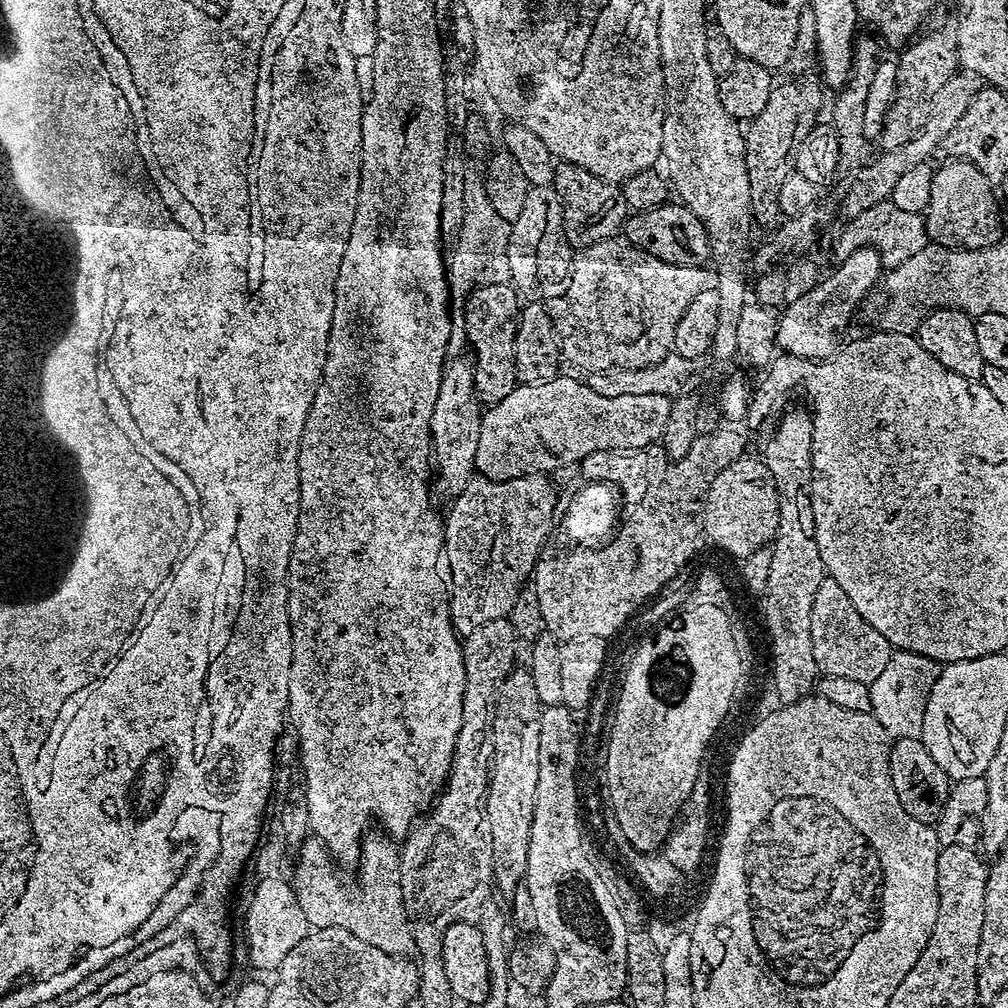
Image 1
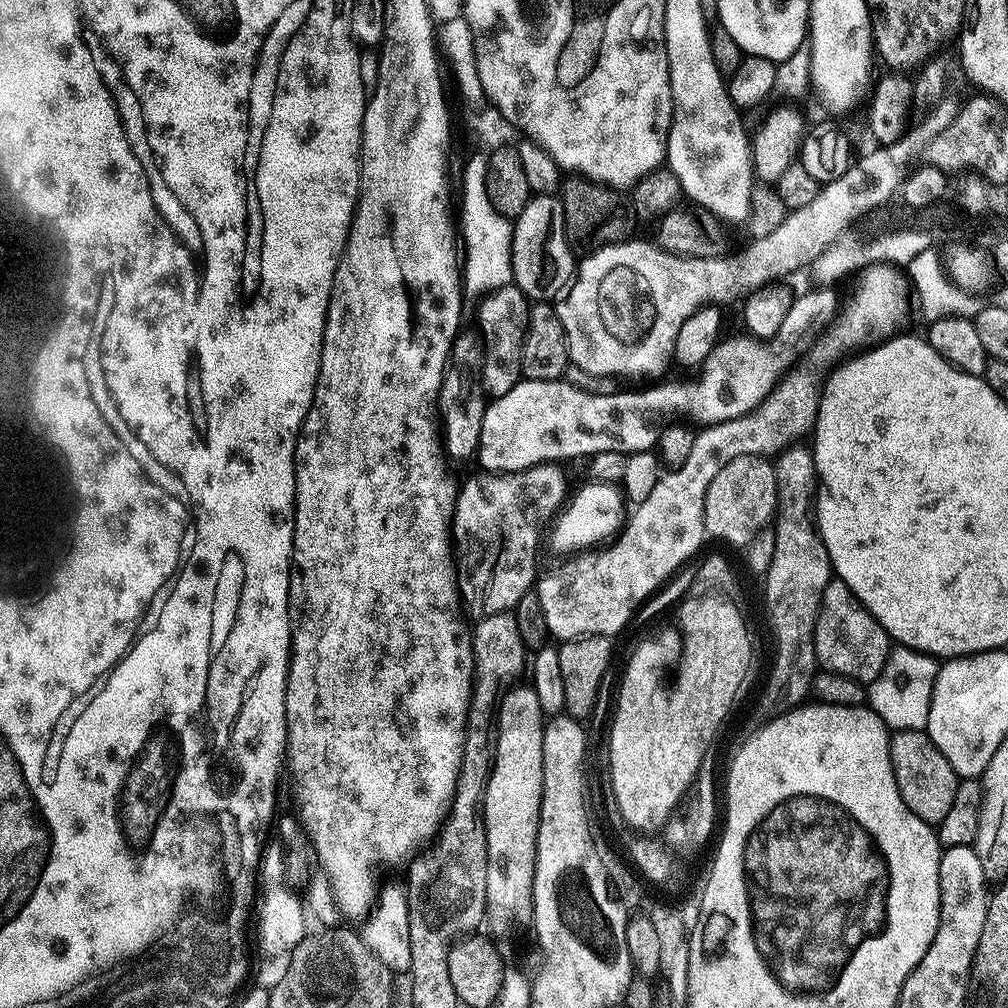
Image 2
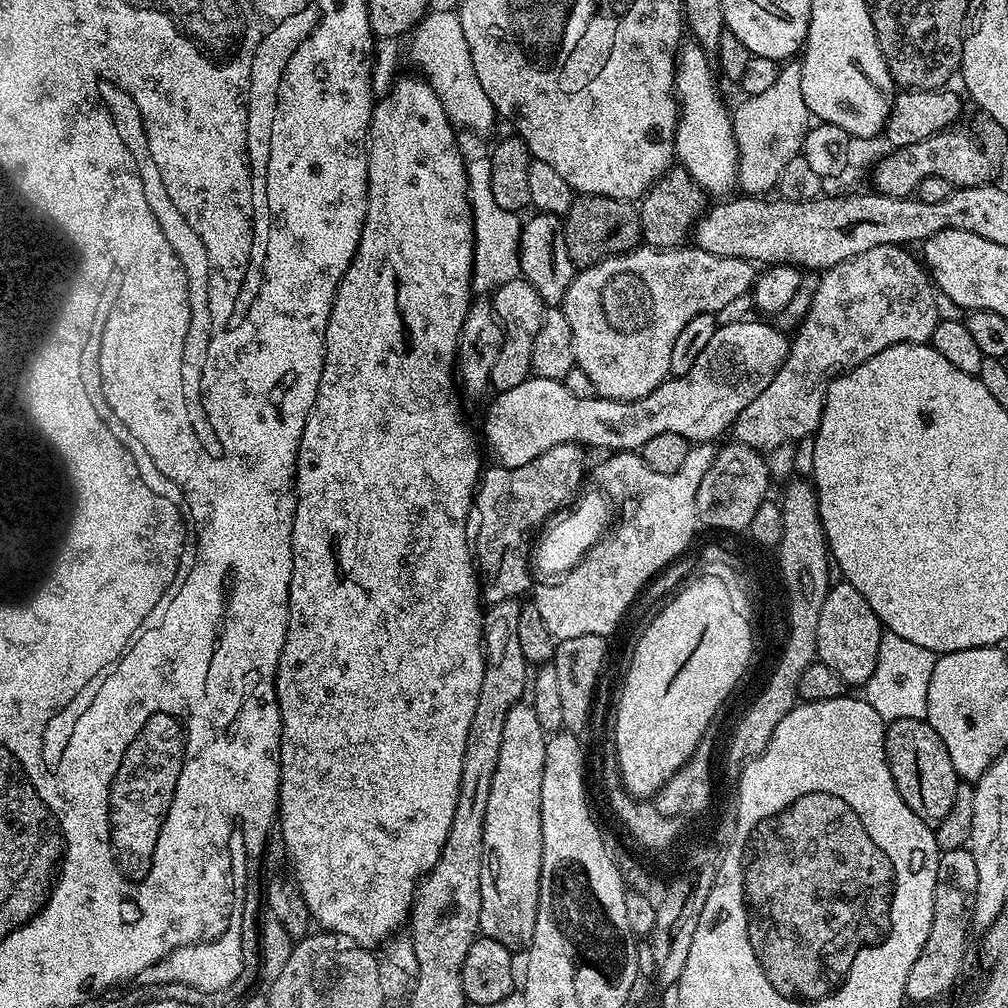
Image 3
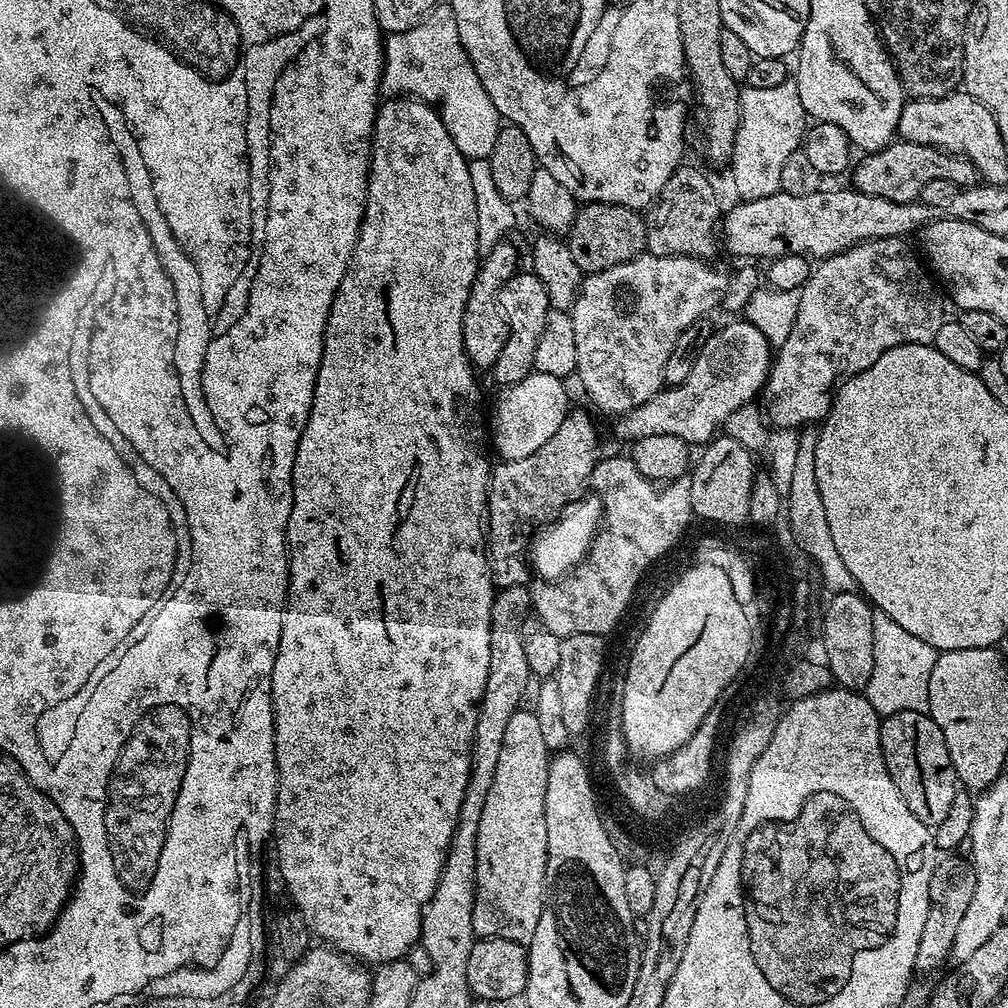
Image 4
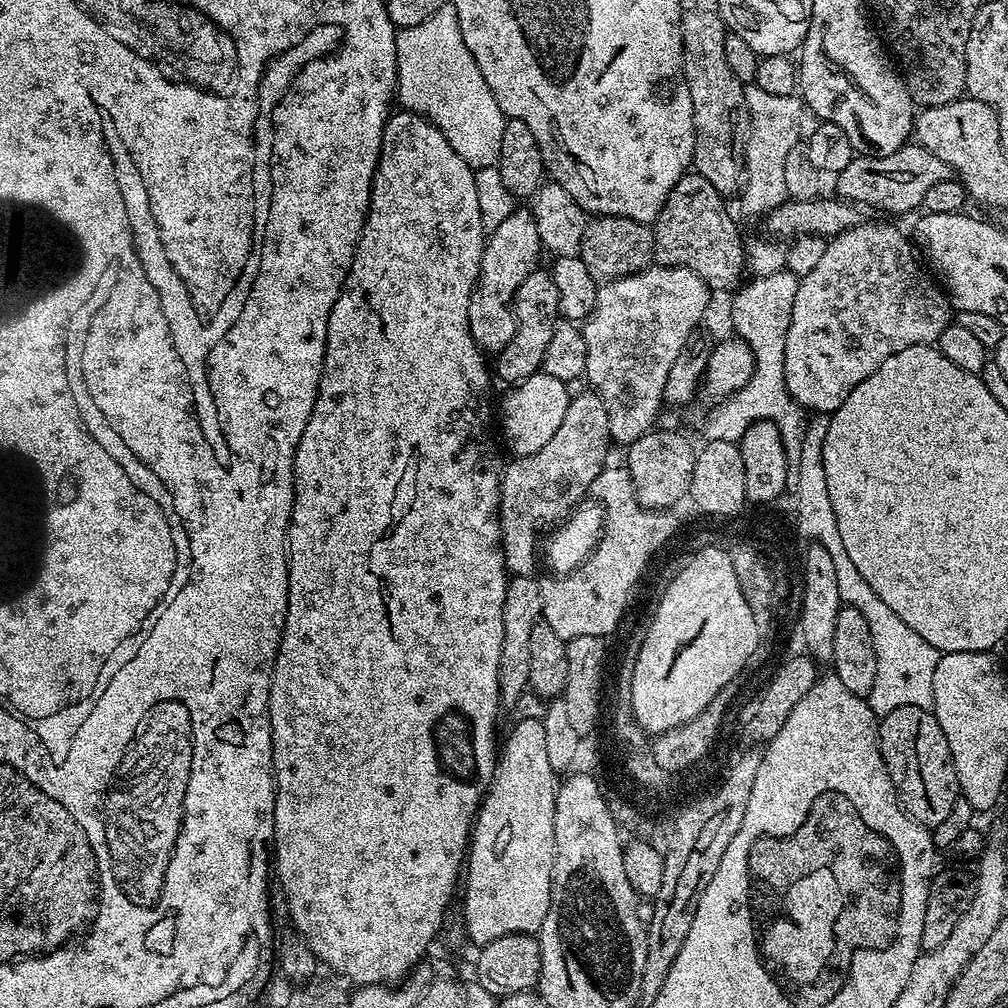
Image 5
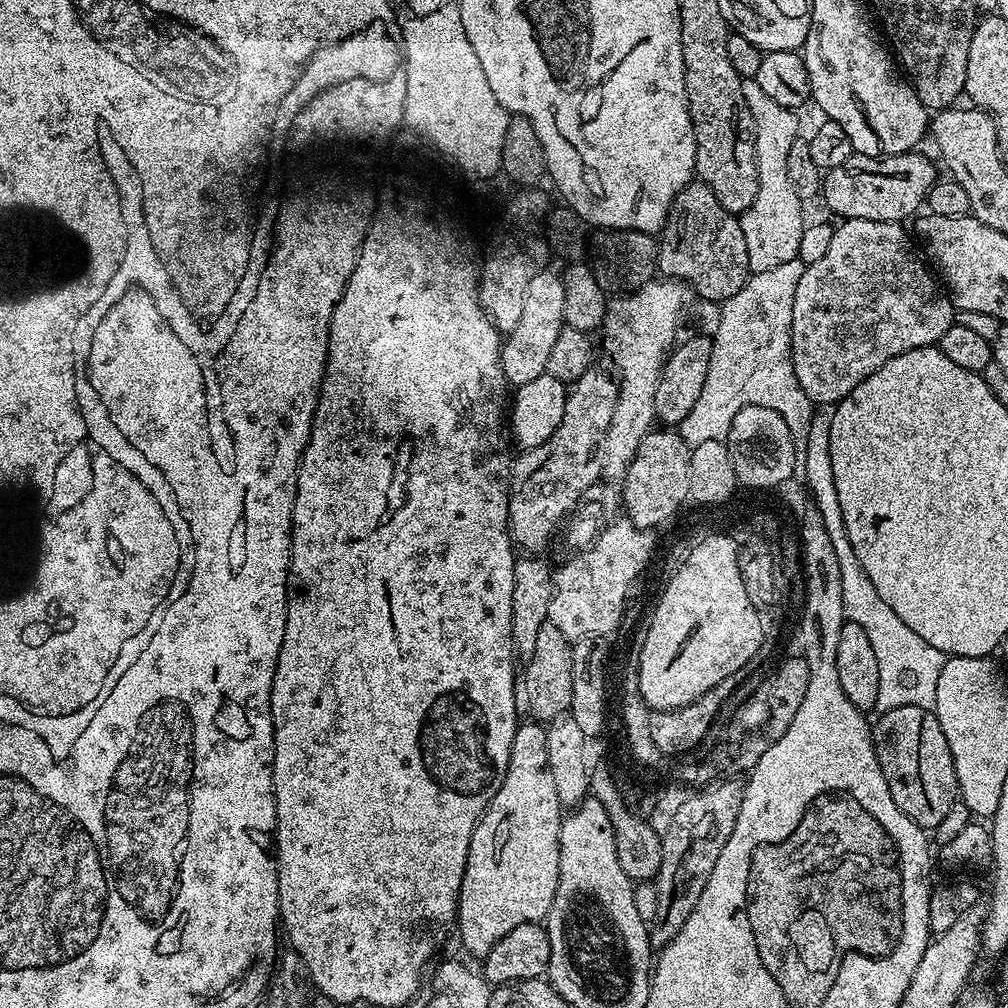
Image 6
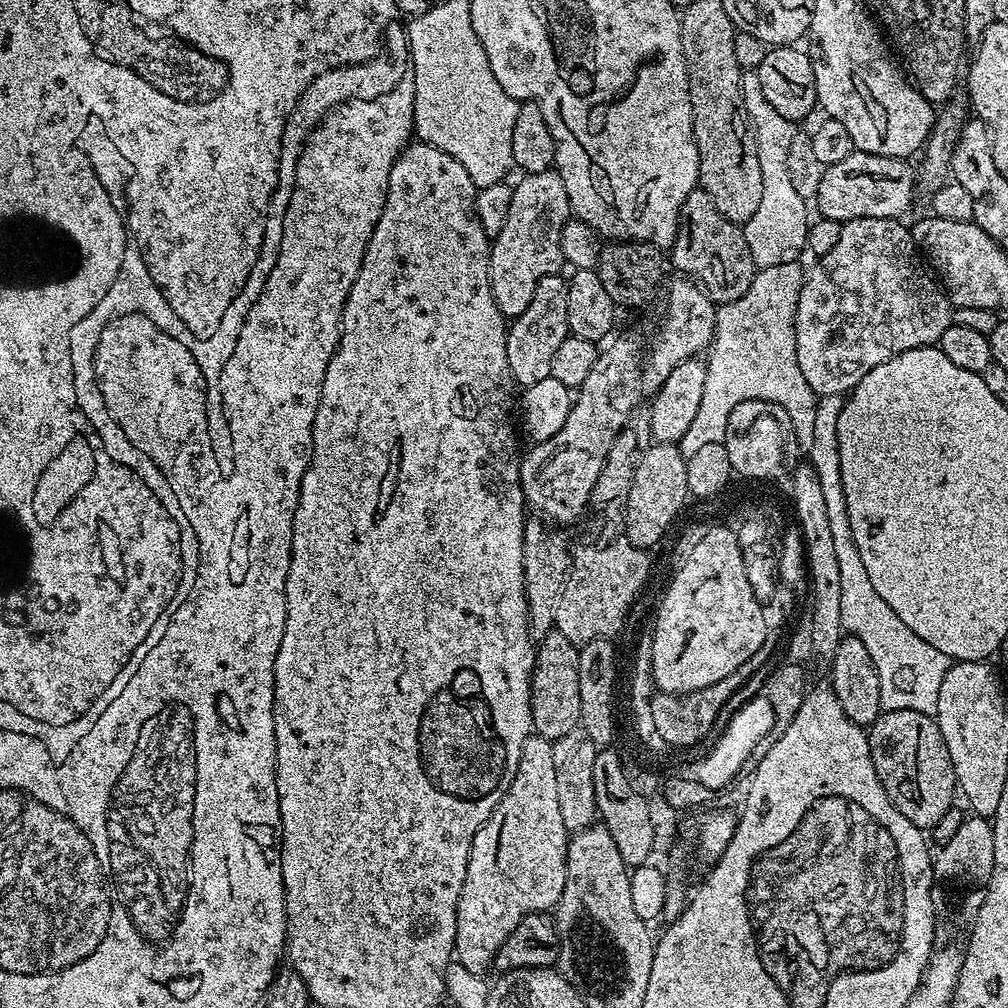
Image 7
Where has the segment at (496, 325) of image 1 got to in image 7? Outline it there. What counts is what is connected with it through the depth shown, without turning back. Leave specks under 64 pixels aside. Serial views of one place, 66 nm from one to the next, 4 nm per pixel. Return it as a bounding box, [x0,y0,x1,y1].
[506,274,570,388]

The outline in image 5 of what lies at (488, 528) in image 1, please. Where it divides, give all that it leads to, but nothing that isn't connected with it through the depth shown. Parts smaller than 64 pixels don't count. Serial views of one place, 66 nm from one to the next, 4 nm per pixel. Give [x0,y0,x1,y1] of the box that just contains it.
[500,390,609,577]

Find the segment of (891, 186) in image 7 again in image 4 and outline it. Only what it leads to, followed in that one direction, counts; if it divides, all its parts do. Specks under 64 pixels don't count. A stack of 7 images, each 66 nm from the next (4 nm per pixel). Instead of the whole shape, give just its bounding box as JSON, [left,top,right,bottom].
[851,139,978,202]

